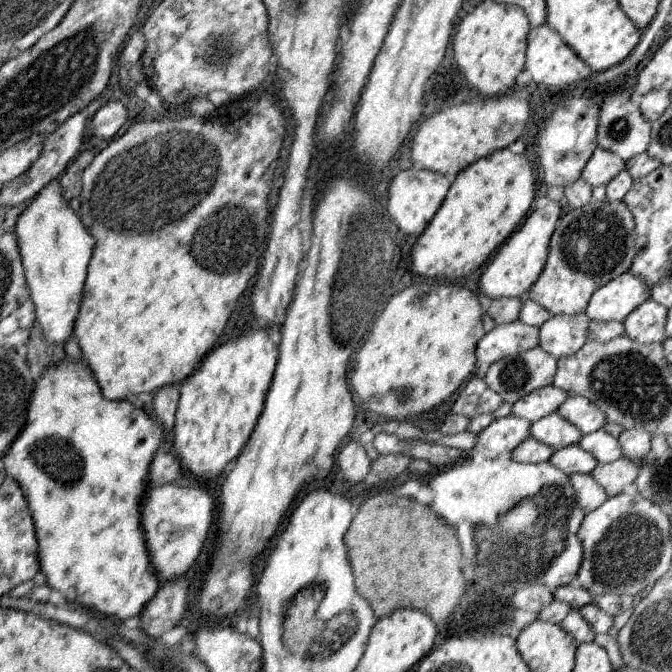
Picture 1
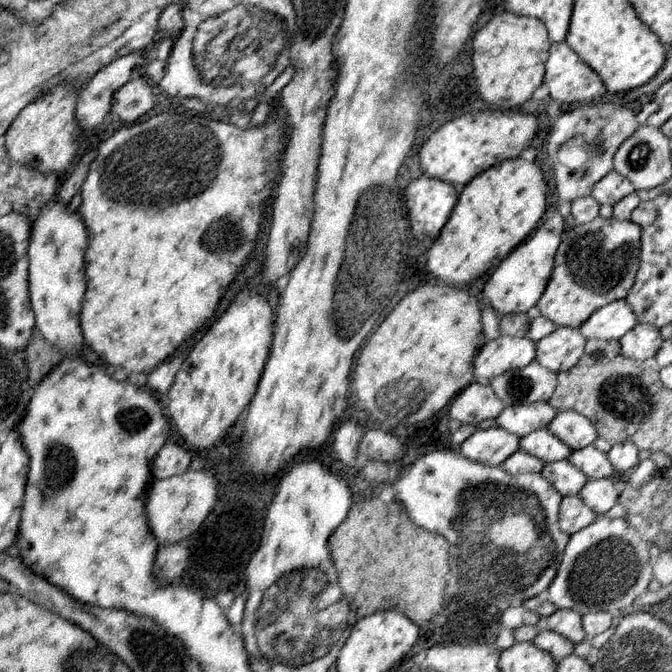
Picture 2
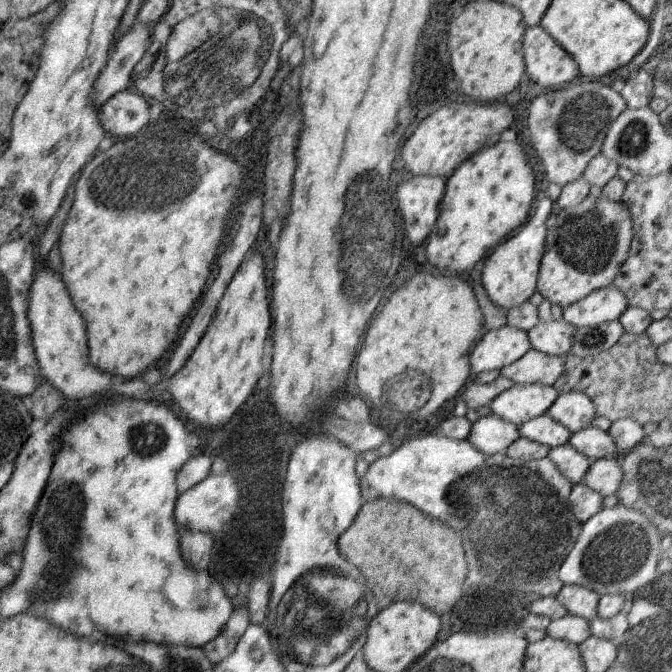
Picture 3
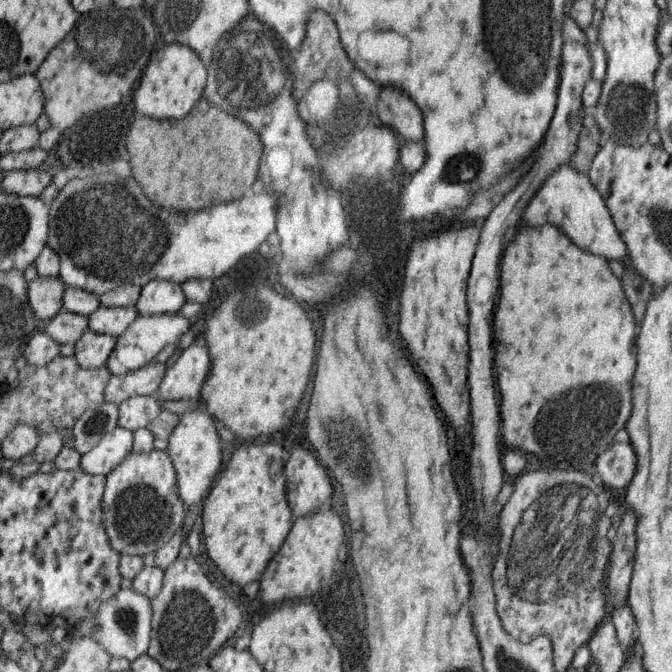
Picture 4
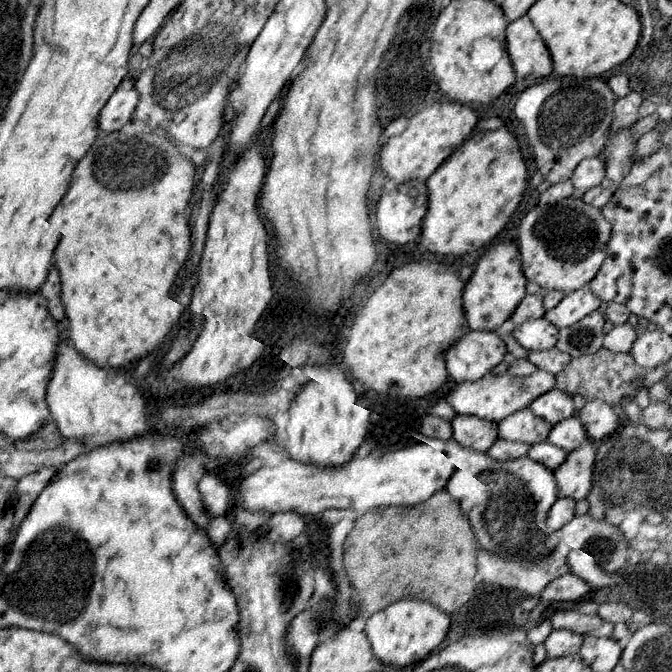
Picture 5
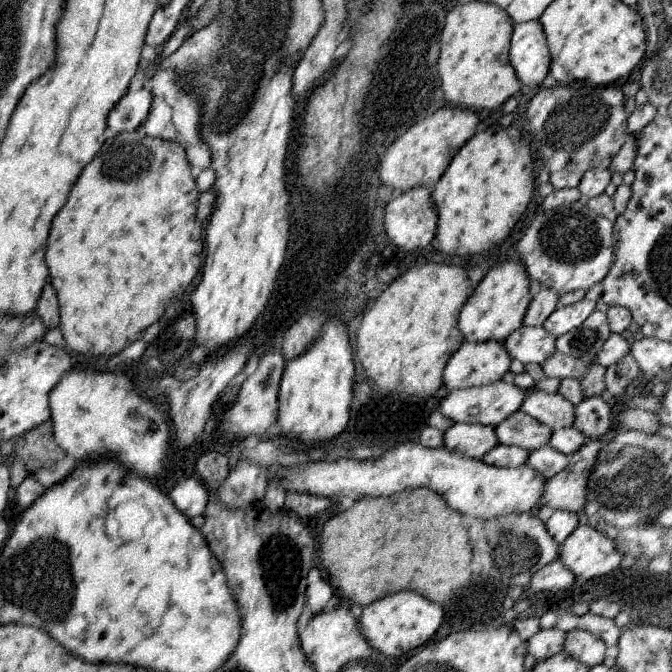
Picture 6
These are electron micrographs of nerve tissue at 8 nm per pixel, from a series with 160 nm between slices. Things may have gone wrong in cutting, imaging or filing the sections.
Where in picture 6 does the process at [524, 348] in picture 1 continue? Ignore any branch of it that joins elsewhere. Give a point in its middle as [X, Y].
[476, 363]

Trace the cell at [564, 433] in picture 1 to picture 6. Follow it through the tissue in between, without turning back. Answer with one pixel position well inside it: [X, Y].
[519, 430]

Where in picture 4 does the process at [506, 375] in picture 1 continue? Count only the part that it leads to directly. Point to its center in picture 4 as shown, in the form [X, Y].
[145, 380]

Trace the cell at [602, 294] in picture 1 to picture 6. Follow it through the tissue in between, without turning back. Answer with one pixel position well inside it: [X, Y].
[562, 321]

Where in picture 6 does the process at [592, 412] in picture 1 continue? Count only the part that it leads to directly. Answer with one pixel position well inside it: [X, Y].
[551, 409]

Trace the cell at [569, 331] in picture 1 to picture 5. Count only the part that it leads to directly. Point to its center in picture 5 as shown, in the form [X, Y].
[537, 334]

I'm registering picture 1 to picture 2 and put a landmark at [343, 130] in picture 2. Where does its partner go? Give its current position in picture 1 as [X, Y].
[329, 130]

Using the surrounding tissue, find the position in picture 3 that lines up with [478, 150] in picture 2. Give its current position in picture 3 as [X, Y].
[465, 140]

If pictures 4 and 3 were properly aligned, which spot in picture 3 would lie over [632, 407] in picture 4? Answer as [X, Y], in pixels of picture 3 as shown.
[85, 164]

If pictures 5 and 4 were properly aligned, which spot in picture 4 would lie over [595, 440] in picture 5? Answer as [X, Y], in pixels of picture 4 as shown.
[48, 330]

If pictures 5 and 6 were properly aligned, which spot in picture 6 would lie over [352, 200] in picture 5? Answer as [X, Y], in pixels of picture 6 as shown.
[360, 205]

